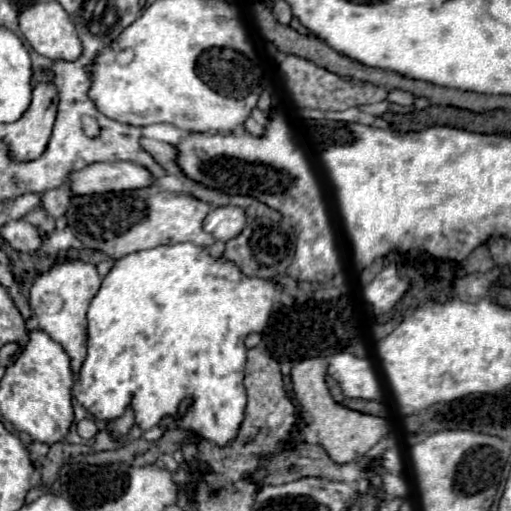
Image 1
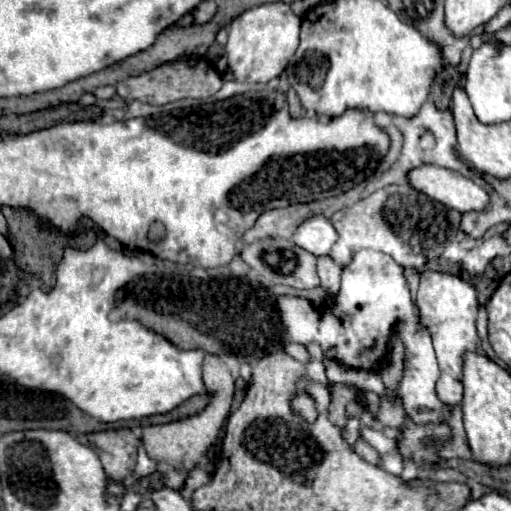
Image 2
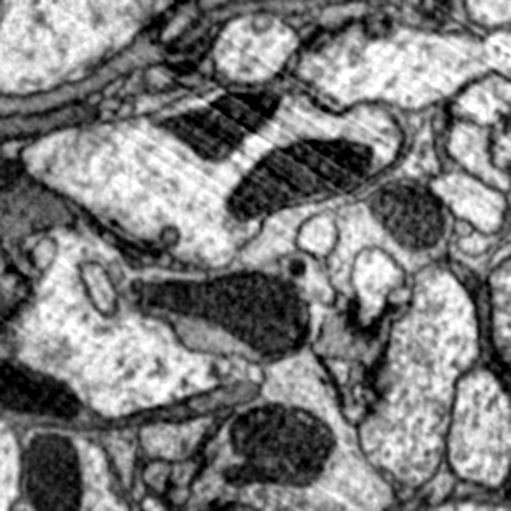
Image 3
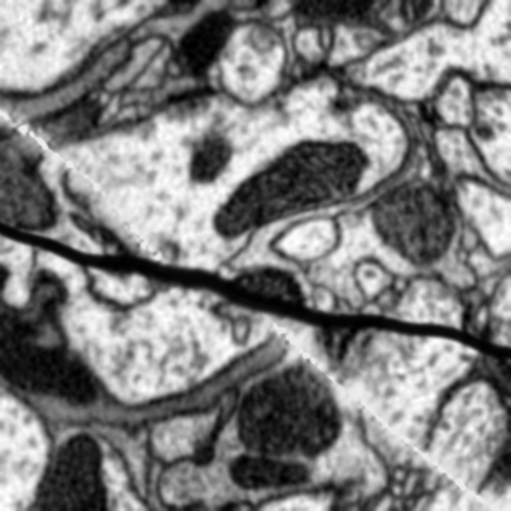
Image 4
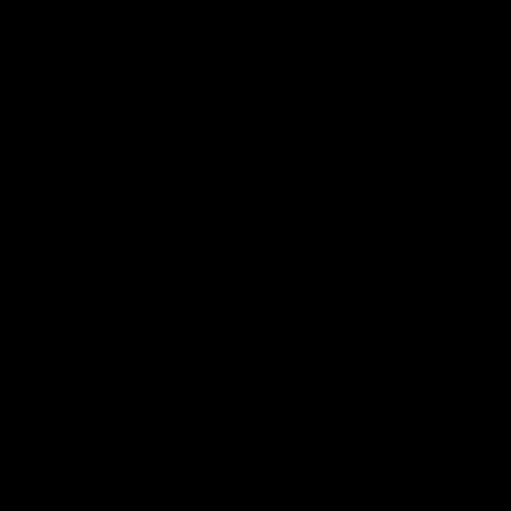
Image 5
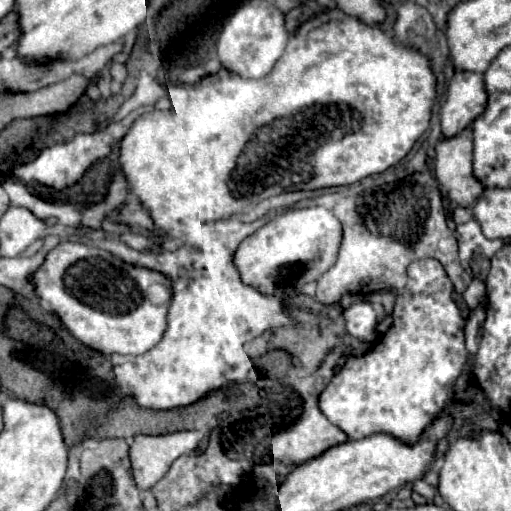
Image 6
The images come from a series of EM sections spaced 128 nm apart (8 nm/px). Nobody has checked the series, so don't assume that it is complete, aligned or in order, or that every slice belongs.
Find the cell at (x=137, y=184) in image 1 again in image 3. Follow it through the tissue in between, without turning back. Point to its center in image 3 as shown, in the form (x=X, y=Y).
(x=468, y=197)

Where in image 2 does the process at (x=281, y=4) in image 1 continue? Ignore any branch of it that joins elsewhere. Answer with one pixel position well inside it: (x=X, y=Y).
(x=205, y=12)

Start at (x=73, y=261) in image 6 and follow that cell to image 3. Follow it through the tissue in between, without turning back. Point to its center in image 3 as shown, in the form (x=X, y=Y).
(x=102, y=292)

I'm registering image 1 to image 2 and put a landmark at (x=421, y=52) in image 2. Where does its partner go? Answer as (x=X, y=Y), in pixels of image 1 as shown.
(x=87, y=58)

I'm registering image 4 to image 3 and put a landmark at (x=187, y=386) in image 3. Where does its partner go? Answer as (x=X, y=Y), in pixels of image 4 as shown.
(x=206, y=365)

